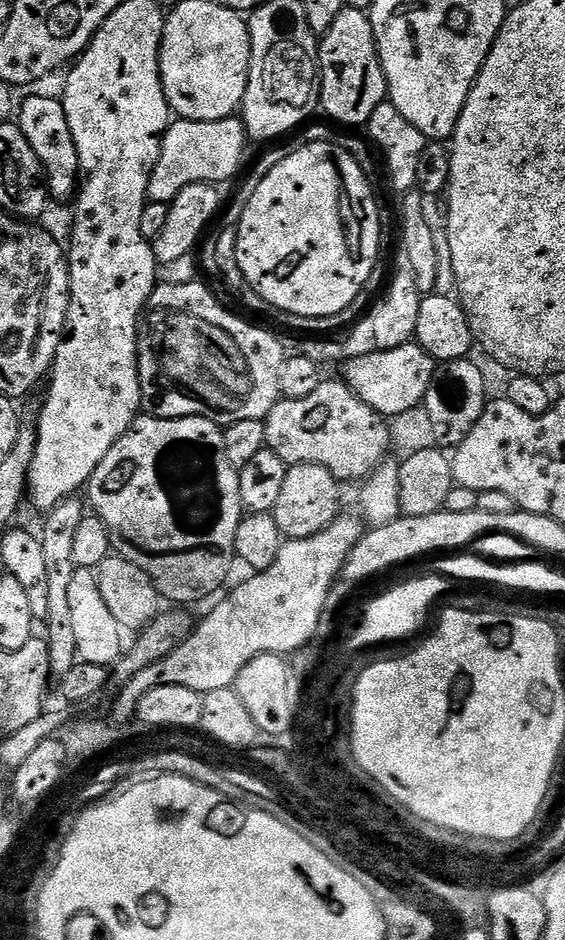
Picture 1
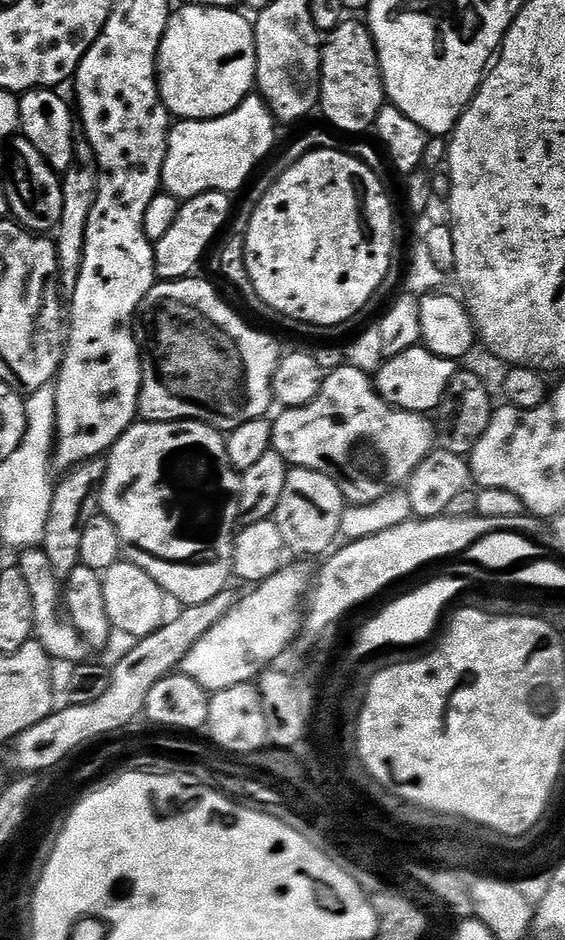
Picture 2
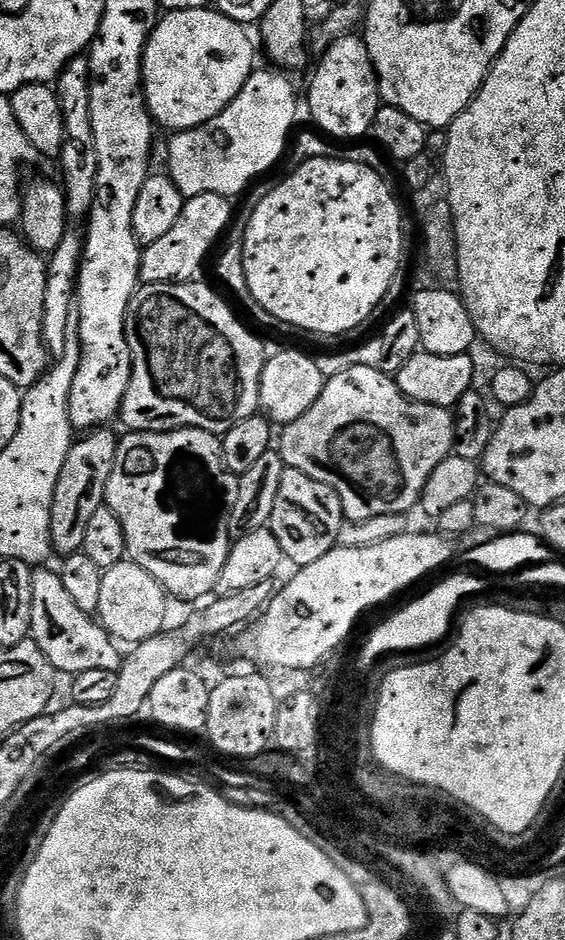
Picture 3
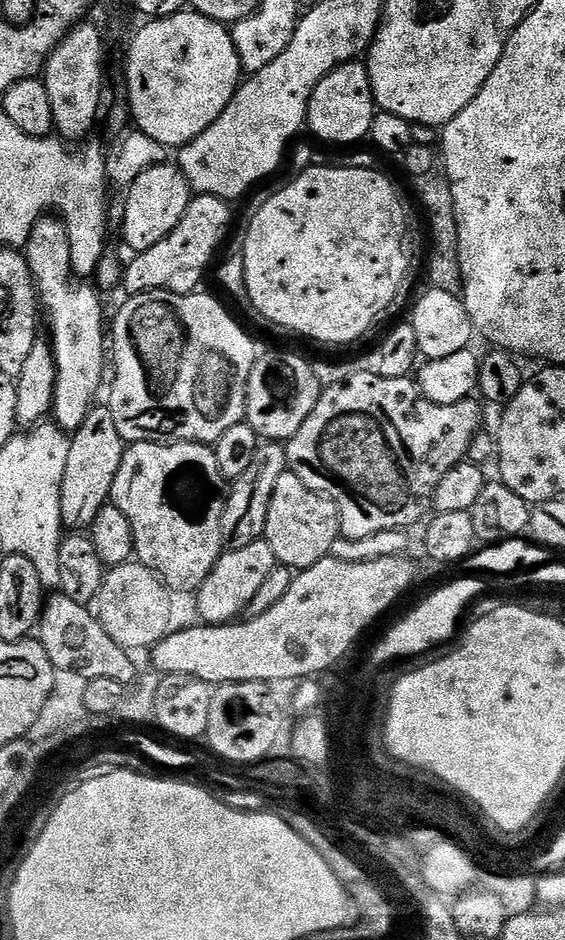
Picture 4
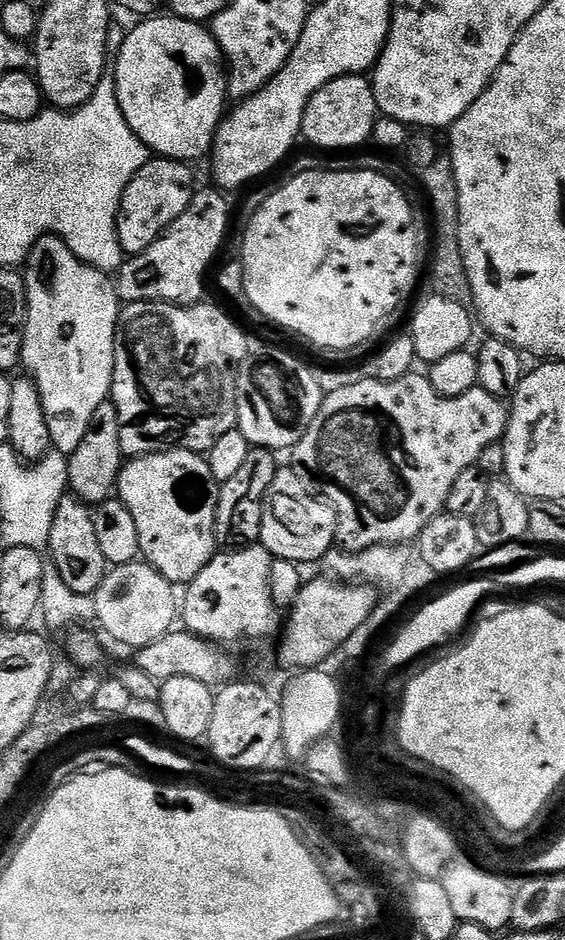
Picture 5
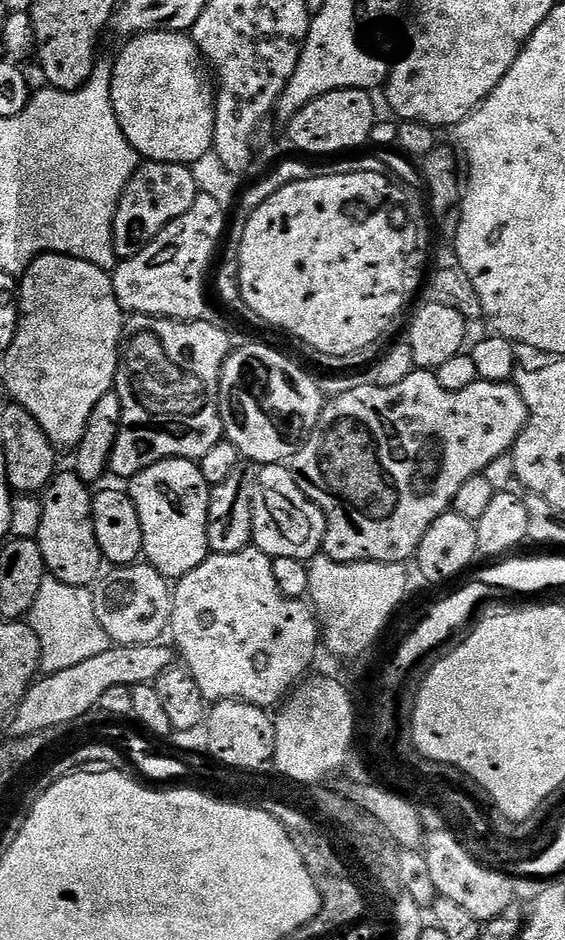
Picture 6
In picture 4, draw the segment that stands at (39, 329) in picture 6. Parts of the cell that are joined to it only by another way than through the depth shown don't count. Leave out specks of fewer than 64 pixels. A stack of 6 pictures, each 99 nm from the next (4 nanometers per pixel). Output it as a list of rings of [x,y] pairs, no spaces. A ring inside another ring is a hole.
[[[52,214],[43,216],[34,226],[34,230],[30,230],[30,238],[24,244],[22,251],[24,257],[28,259],[30,274],[36,283],[39,307],[42,309],[43,315],[44,312],[48,315],[48,324],[52,327],[50,339],[52,353],[56,359],[56,389],[52,399],[51,415],[54,417],[55,423],[71,434],[82,426],[86,414],[94,407],[95,400],[92,399],[95,398],[96,391],[99,390],[100,383],[104,380],[104,366],[106,370],[104,304],[100,301],[99,294],[101,295],[101,293],[91,283],[77,278],[72,271],[72,243],[63,219]]]

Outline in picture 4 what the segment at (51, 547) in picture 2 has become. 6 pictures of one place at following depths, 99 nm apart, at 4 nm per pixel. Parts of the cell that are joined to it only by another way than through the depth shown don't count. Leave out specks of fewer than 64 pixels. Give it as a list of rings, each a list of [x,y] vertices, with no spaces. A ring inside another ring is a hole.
[[[94,406],[86,414],[82,426],[71,433],[70,455],[66,457],[66,474],[62,474],[62,522],[68,530],[91,529],[98,510],[102,510],[104,504],[112,498],[114,478],[118,478],[118,466],[124,457],[126,445],[122,434],[118,434],[118,426],[114,423],[114,414],[106,406]]]

